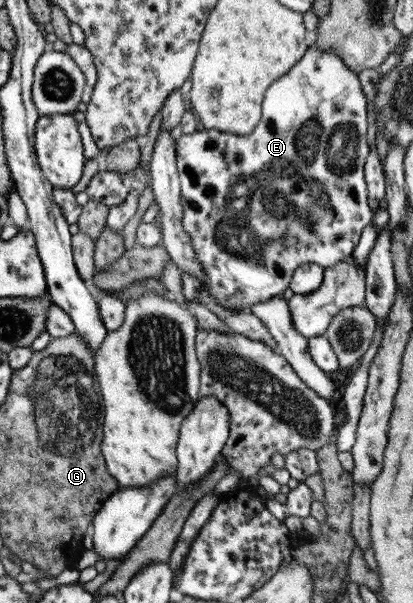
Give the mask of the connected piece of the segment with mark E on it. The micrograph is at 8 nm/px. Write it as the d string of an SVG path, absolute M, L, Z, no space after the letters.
M312 43L304 56L284 76L275 80L265 92L262 102L262 118L256 128L246 136L239 137L231 132L215 129L194 131L183 134L175 142L177 171L181 182L181 203L183 206L182 224L192 239L194 254L206 273L206 289L218 304L232 312L241 312L250 308L252 303L264 302L272 297L282 295L290 286L295 270L304 263L316 263L323 269L333 267L352 256L362 231L372 221L373 210L368 204L368 189L365 181L364 165L369 153L366 131L368 130L367 100L360 86L358 73L351 71L344 61L334 52L322 52Z

